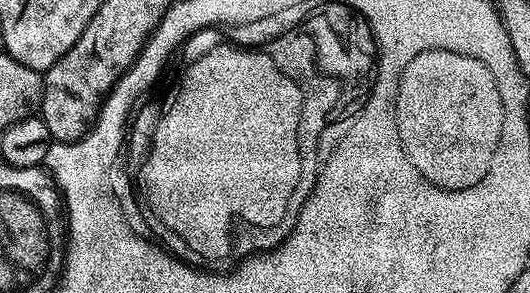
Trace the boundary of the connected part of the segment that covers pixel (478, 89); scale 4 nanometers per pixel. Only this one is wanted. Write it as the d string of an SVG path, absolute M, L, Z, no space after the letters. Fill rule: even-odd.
M457 52L423 54L403 76L399 130L424 179L437 188L473 188L493 164L502 123L501 92L497 92L497 80L482 58L457 56Z

